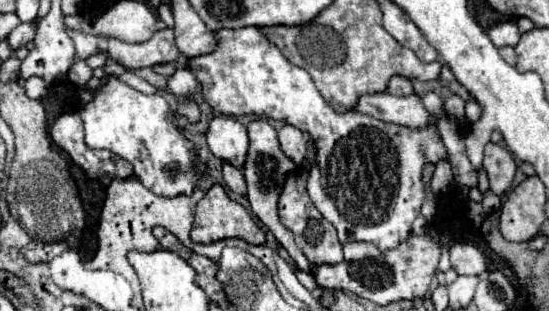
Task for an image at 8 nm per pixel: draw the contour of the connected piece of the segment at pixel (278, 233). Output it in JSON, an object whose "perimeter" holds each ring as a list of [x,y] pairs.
{"perimeter":[[[265,119],[251,121],[247,129],[249,129],[249,151],[247,151],[247,159],[245,159],[245,165],[243,165],[243,177],[247,181],[247,199],[249,199],[249,205],[251,205],[253,213],[269,227],[269,231],[275,235],[275,239],[287,249],[287,253],[297,261],[299,269],[311,273],[313,265],[307,261],[307,257],[303,255],[303,251],[295,245],[293,233],[279,221],[279,215],[277,215],[277,201],[279,201],[279,195],[281,195],[281,187],[285,185],[287,175],[297,165],[281,151],[281,145],[277,141],[277,131]]]}

